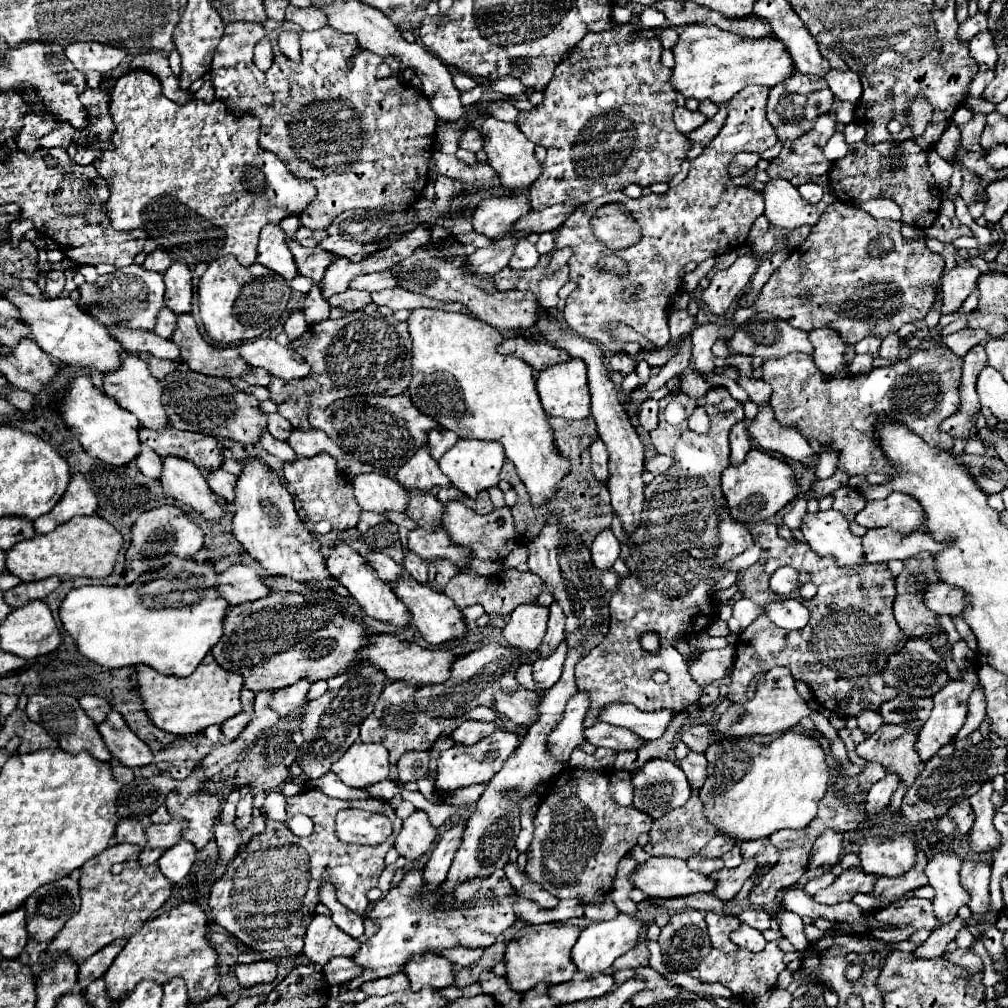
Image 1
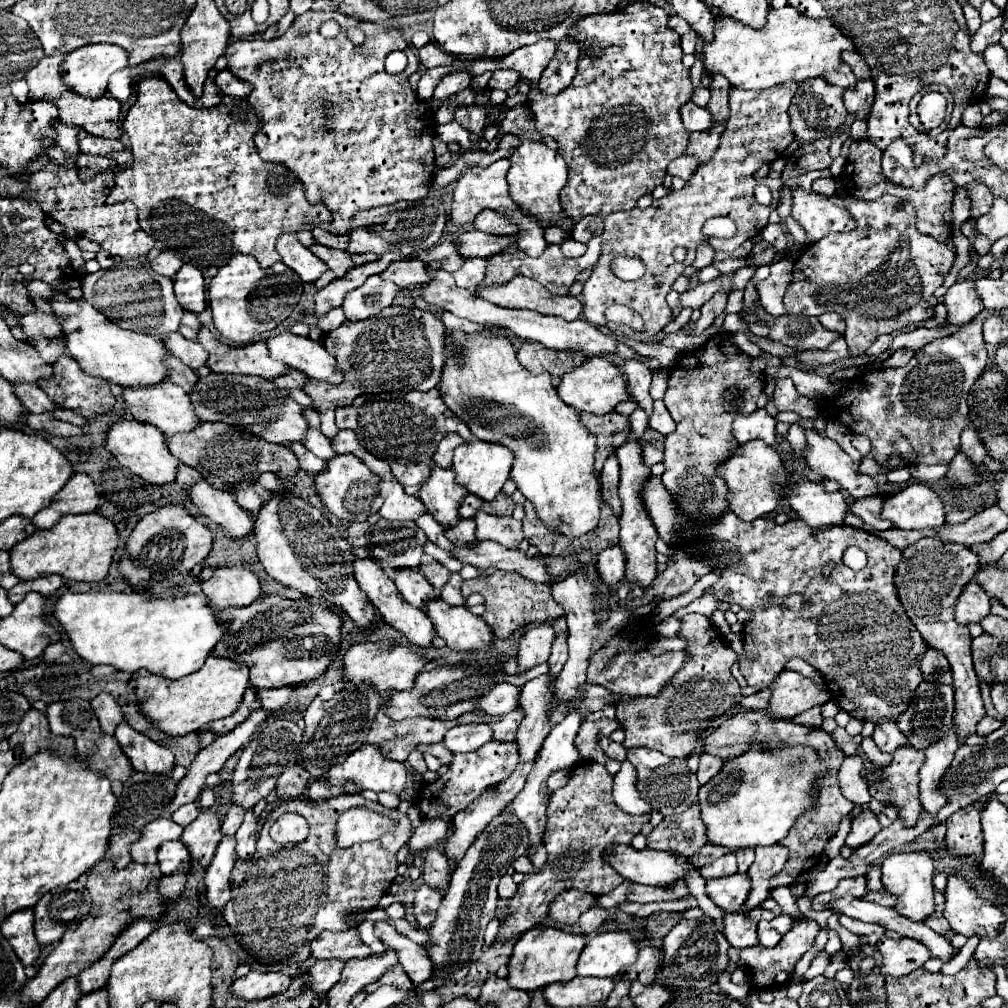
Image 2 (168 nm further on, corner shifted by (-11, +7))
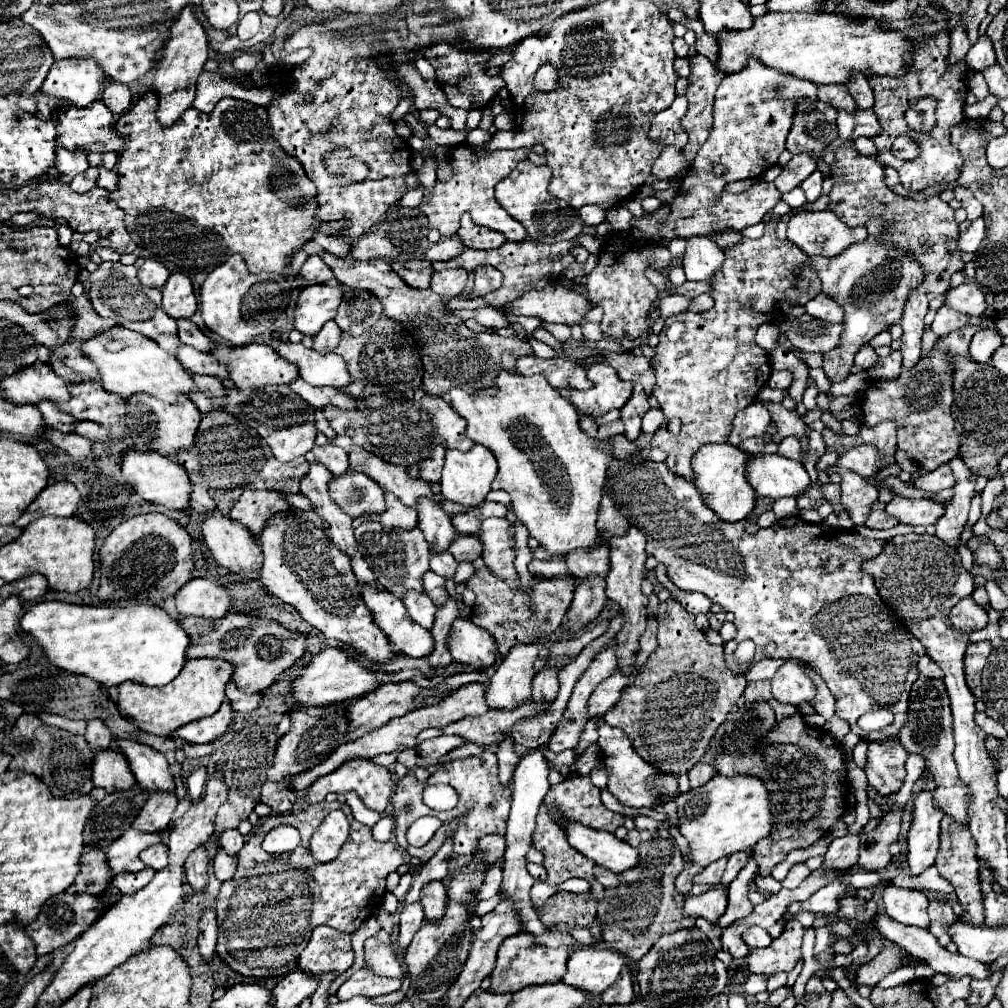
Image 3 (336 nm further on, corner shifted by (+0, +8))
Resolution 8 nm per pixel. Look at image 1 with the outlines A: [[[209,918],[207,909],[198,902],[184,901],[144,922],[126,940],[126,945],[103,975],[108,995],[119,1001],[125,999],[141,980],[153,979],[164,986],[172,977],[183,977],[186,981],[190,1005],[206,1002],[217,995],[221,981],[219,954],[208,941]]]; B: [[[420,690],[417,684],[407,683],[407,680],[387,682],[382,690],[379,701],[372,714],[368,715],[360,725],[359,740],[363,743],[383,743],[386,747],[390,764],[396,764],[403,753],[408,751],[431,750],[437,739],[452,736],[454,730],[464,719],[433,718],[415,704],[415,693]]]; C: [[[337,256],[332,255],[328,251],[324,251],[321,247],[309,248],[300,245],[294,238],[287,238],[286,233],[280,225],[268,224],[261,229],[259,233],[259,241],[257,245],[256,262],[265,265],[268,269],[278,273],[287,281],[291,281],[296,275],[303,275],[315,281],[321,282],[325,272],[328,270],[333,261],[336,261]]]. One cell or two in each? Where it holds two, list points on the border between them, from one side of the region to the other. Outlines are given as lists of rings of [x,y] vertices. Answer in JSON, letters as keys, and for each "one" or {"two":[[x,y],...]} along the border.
{"A":"one","B":"one","C":{"two":[[287,238],[285,244],[292,255],[292,261],[298,274]]}}

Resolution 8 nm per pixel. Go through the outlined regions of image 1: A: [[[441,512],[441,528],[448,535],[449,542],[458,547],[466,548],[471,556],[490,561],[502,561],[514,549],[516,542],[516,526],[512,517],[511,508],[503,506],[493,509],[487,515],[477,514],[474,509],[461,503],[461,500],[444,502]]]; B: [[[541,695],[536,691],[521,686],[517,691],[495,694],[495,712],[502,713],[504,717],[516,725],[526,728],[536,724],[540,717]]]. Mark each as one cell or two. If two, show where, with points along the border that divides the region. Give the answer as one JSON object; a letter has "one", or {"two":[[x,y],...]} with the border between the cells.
{"A":"one","B":"one"}

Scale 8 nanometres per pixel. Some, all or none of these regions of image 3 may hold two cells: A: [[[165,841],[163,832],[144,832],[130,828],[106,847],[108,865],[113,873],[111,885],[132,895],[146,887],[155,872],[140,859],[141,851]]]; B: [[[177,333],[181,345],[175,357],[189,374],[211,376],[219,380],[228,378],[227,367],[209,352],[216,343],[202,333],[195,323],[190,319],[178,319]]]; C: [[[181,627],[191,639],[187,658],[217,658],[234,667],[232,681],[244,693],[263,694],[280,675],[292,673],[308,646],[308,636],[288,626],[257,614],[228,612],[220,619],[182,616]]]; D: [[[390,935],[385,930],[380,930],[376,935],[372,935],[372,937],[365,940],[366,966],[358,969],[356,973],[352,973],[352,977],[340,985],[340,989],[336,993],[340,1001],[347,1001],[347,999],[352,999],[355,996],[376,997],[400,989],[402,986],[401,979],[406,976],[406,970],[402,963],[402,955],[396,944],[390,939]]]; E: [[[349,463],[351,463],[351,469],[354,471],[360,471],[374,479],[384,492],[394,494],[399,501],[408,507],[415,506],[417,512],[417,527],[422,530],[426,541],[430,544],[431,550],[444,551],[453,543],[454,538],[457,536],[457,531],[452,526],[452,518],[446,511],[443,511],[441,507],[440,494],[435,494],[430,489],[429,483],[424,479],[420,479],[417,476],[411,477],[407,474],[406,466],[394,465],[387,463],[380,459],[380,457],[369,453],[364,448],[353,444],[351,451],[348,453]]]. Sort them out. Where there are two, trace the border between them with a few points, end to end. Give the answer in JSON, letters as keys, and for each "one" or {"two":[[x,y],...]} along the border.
{"A":{"two":[[147,866],[138,871],[123,871],[113,876]]},"B":{"two":[[181,344],[189,344],[197,350],[208,352]]},"C":"one","D":{"two":[[366,966],[381,977],[388,976],[400,979]]},"E":{"two":[[440,504],[432,498],[423,496],[415,501],[415,505]]}}

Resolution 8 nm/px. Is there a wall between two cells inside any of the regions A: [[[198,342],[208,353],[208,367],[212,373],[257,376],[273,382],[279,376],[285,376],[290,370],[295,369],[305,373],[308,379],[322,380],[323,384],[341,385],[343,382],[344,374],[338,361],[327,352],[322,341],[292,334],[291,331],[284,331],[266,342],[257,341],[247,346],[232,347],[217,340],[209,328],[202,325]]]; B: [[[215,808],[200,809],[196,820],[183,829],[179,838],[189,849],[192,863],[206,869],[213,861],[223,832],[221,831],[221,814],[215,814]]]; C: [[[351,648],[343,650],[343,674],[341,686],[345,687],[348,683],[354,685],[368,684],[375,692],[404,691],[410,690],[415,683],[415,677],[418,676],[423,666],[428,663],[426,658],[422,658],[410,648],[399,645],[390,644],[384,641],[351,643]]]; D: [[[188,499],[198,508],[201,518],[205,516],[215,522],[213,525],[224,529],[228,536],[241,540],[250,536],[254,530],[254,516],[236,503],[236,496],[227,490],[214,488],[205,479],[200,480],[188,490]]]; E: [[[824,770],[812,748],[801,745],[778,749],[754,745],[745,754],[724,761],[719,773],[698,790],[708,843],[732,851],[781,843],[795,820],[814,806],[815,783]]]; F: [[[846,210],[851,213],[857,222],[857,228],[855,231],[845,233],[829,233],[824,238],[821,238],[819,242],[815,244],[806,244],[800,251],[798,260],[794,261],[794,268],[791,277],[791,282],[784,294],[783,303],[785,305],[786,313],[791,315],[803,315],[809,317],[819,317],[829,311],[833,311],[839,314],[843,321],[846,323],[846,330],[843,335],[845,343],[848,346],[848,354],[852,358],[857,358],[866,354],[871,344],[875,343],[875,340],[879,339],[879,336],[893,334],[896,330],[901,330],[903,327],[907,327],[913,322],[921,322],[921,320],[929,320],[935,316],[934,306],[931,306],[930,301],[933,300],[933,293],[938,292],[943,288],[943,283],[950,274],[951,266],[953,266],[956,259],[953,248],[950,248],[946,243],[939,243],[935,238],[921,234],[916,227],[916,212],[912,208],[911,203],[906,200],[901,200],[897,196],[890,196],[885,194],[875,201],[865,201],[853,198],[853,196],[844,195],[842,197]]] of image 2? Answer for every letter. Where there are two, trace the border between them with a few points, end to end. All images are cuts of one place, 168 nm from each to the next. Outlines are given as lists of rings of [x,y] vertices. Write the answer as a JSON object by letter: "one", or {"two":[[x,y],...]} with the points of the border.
{"A":{"two":[[266,342],[269,354],[274,359],[282,360],[291,369]]},"B":"one","C":"one","D":"one","E":"one","F":"one"}

